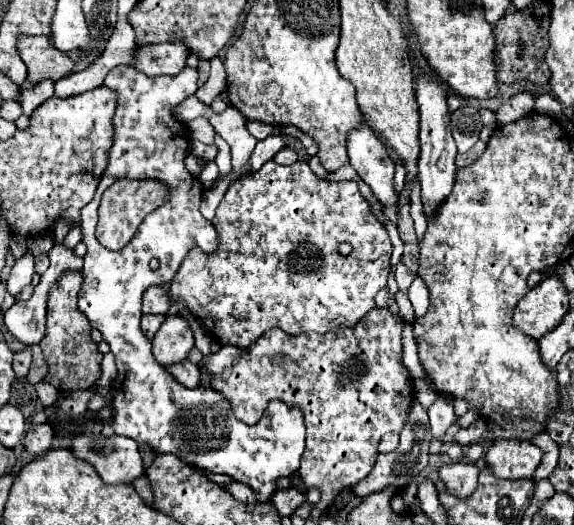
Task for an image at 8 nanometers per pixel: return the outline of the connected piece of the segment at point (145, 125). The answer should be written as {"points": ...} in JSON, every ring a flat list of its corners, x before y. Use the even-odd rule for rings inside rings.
{"points":[[130,65,114,67,104,79,104,85,118,93,114,145,94,199,82,207,82,241,88,251,84,255,84,281,78,293,78,309,90,319,90,325,102,333,116,359,118,377,110,389,114,433,130,437,136,443,148,443,154,453,172,453,202,471,228,475,248,485,256,495,256,503,266,503,278,491,280,477,298,473,306,437,304,413,298,407,274,399,268,403,262,419,250,427,236,419,230,401,222,393,202,385,188,389,174,381,154,359,152,343,140,331,140,301,146,287,168,285,192,247,198,245,210,253,218,245,212,223,202,219,198,211,204,191,202,183,184,167,190,131,172,115,178,103,196,93,196,81,198,71,192,67,186,67,176,77,148,77],[118,179,160,181,170,189,170,197,162,207,144,217,134,239,124,249,108,251,96,241,94,229,98,223,100,197],[150,259,160,261,158,271,150,269]]}

